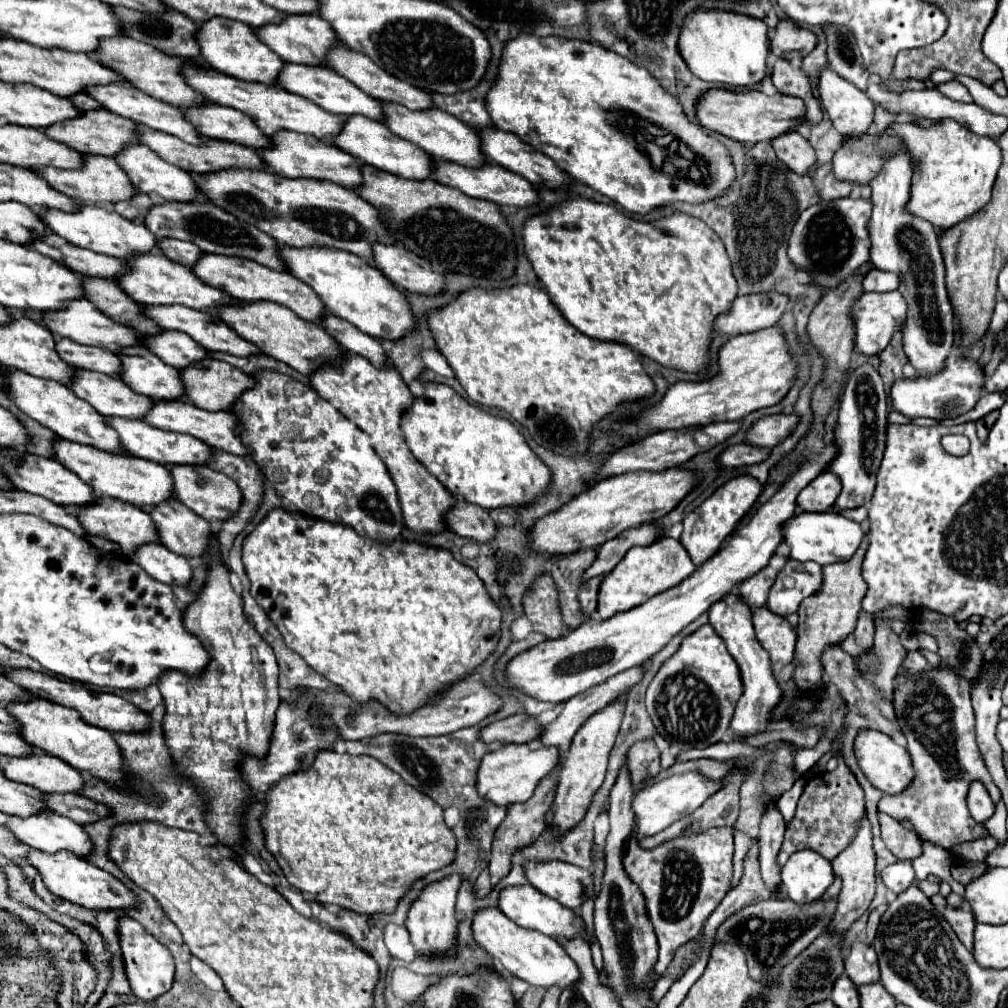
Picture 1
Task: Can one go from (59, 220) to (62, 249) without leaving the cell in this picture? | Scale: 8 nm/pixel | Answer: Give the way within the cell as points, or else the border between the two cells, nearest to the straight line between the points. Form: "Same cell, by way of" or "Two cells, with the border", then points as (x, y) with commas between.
Two cells, with the border (48, 232), (57, 234), (68, 240), (68, 242), (80, 246), (80, 248), (87, 248), (88, 250), (107, 254), (124, 261)

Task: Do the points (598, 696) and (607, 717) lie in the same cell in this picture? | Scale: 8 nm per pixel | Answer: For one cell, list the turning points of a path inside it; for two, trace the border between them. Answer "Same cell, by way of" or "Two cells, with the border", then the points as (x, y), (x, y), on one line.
Two cells, with the border (563, 755), (568, 753), (573, 737), (580, 729), (580, 726), (594, 712), (601, 710), (616, 698), (621, 697), (623, 693), (627, 693)

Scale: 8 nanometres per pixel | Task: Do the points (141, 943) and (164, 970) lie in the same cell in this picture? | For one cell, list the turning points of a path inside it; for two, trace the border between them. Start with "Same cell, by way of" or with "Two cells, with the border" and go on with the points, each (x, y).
Same cell, by way of (146, 963)

